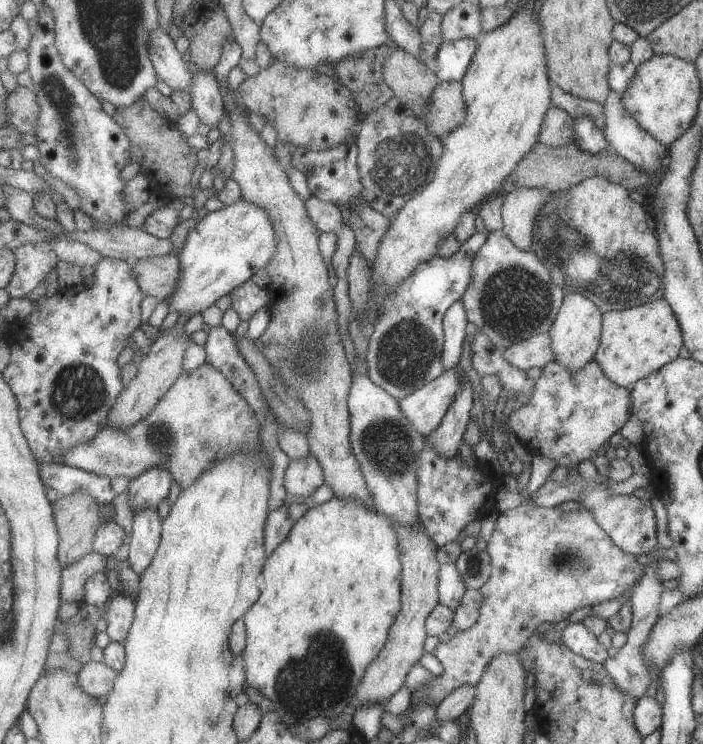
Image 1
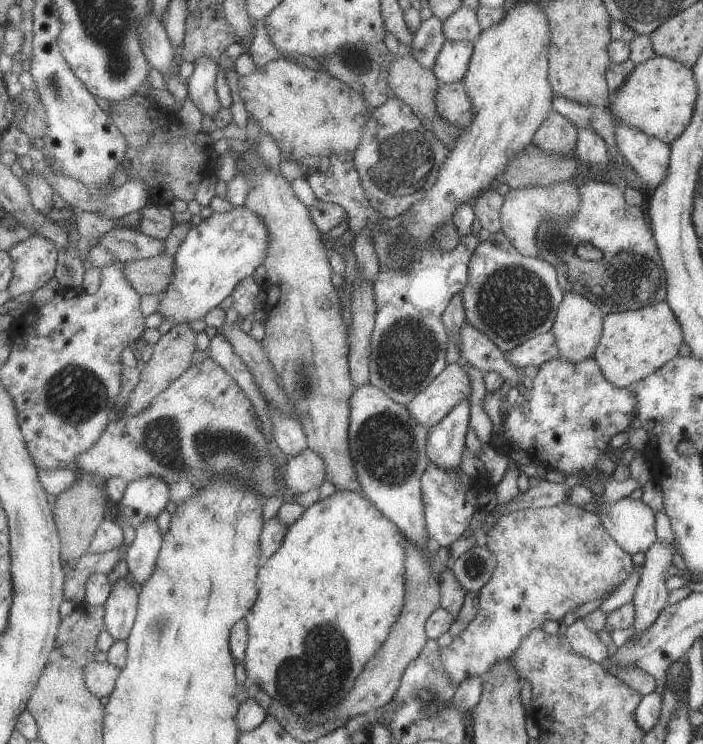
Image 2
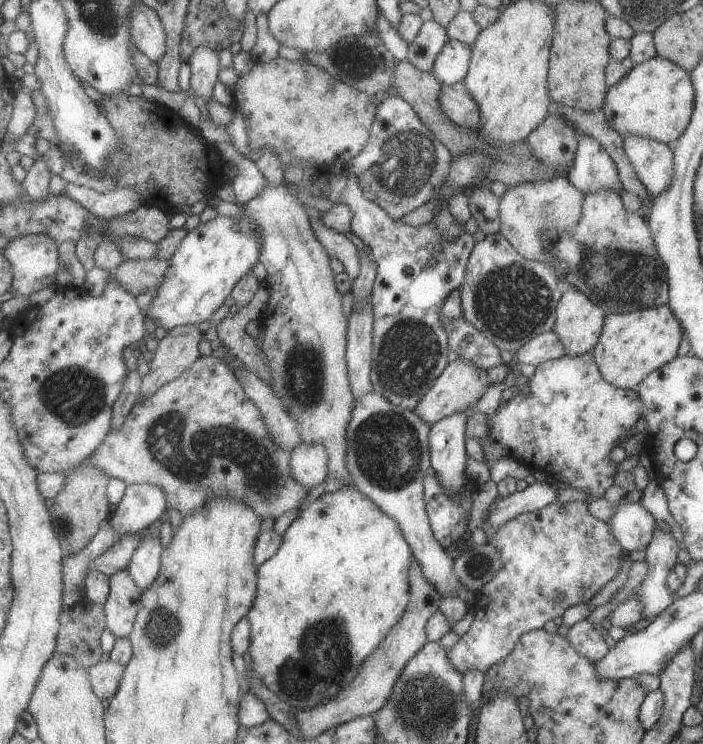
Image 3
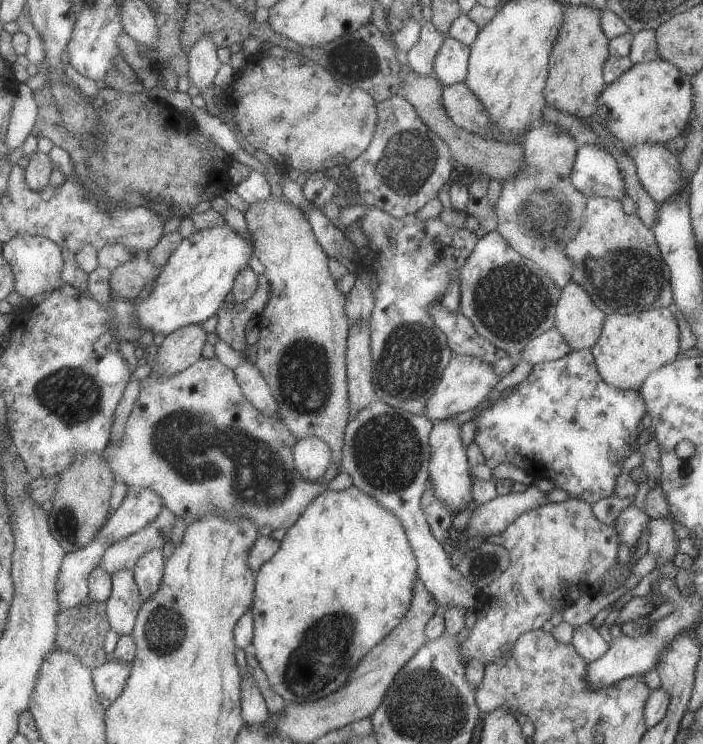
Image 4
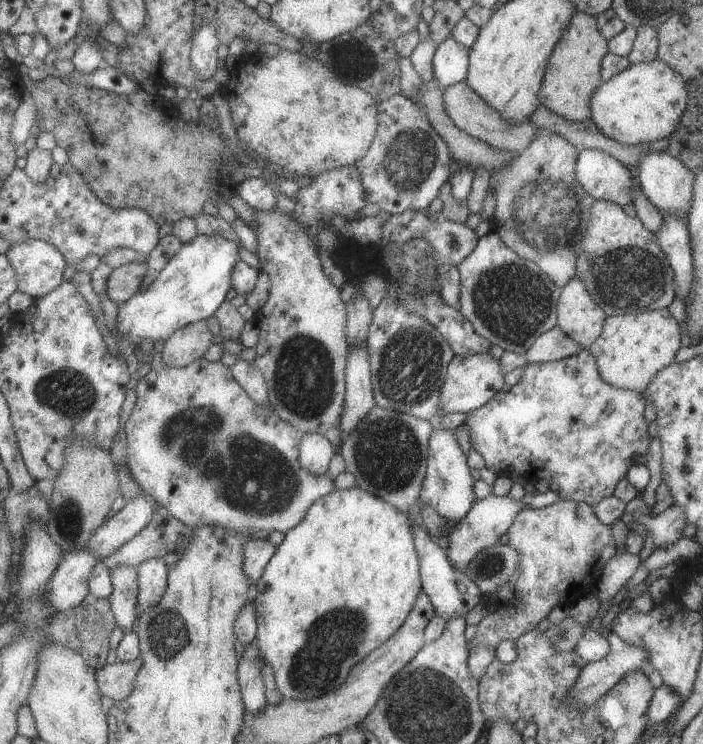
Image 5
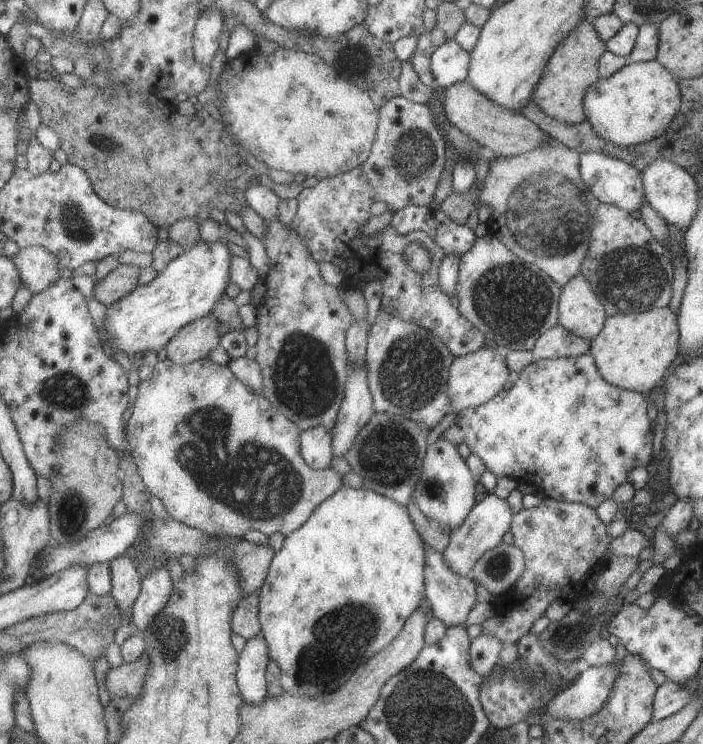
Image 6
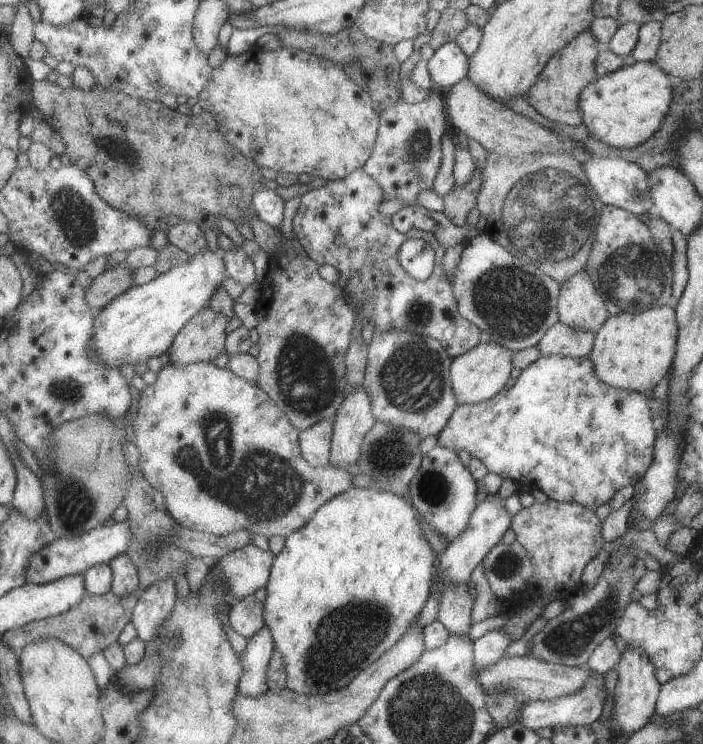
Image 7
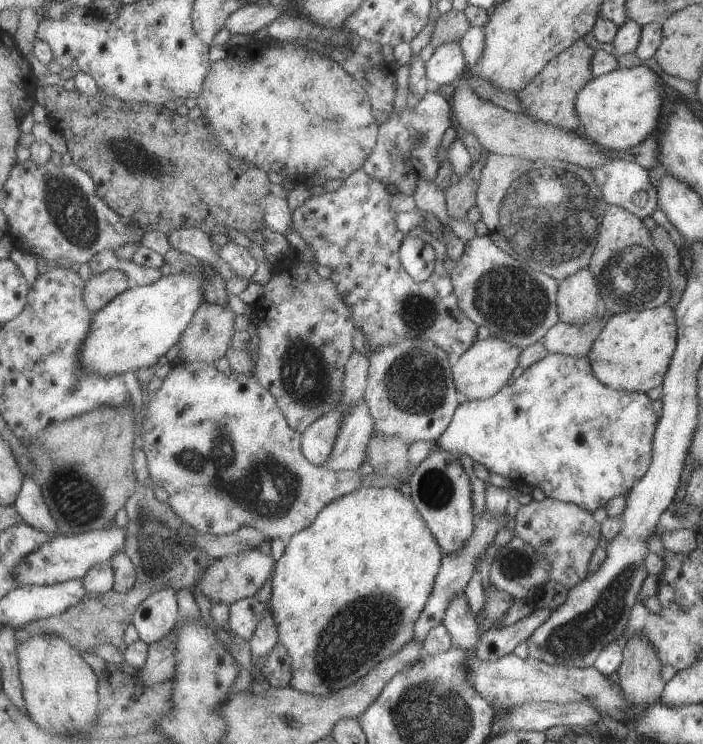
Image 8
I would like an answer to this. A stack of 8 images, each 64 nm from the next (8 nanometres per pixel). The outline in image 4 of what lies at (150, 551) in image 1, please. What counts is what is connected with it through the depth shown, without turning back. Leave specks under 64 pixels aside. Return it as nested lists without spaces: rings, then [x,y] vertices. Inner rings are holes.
[[[155,548],[147,554],[141,554],[137,566],[133,568],[144,602],[151,600],[153,594],[159,592],[163,576],[165,576],[165,560],[162,550]]]

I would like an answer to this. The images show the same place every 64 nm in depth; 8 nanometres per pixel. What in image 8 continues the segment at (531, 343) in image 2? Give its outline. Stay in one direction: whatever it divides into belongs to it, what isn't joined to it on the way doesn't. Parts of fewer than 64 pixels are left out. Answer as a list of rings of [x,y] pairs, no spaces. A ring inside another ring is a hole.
[[[601,318],[583,326],[575,326],[558,321],[552,328],[549,328],[548,332],[545,332],[543,348],[547,353],[575,358],[586,356],[605,322],[606,318]]]

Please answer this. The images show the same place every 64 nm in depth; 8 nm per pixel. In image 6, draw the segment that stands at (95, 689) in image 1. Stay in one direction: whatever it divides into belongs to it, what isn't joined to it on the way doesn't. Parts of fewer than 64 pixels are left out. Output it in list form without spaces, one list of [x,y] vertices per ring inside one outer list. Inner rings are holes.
[[[147,653],[137,662],[124,663],[118,668],[109,667],[103,686],[113,699],[137,697],[143,692],[149,668],[151,668],[151,658]]]

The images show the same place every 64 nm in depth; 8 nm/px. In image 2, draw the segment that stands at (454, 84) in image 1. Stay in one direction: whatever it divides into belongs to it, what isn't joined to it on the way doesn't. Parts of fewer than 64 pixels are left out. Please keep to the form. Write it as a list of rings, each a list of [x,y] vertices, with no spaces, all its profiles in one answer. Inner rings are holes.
[[[462,81],[442,83],[436,92],[436,111],[449,124],[466,129],[474,118],[473,104]]]

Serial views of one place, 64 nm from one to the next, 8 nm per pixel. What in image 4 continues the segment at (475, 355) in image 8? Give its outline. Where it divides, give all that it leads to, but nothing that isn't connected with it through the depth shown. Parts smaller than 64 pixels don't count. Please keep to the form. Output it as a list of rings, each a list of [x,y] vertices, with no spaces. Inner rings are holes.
[[[453,354],[448,367],[445,368],[441,376],[441,380],[437,382],[436,388],[433,390],[433,396],[429,398],[429,406],[427,406],[425,417],[434,423],[435,421],[448,420],[467,410],[473,410],[478,404],[487,400],[489,392],[493,390],[498,381],[491,364],[481,362],[479,358]]]

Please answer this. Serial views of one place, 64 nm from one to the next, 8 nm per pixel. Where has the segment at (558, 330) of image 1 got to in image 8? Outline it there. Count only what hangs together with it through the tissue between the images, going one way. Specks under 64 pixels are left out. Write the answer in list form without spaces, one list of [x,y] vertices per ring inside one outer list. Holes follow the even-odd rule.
[[[587,267],[558,282],[556,310],[559,321],[575,326],[606,318],[605,304]]]

